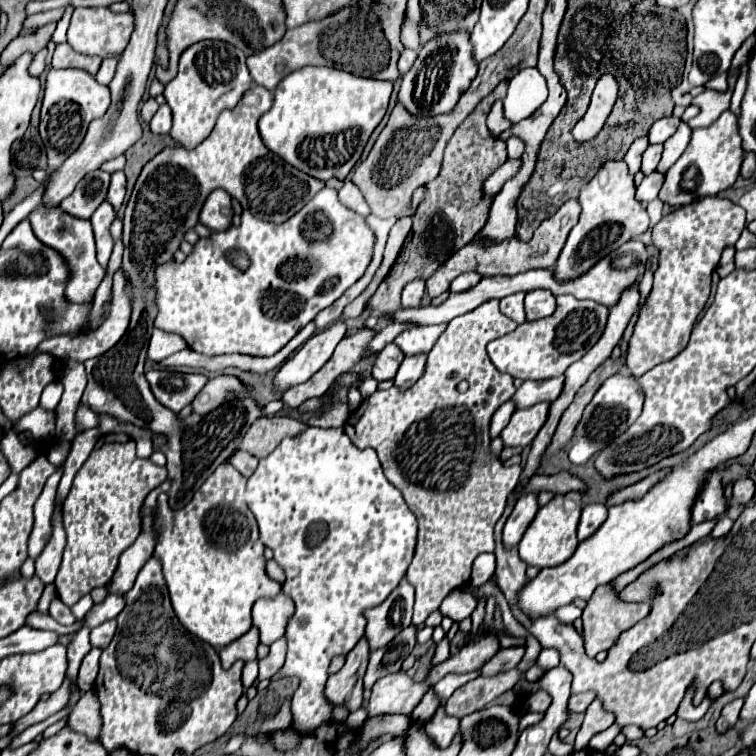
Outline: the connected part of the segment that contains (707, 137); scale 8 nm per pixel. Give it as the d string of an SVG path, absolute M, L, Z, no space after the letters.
M726 110L708 128L696 128L692 132L688 148L676 160L676 164L666 172L666 180L658 198L670 206L684 206L702 196L714 196L736 182L740 164L742 164L742 144L740 144L736 116L730 110Z

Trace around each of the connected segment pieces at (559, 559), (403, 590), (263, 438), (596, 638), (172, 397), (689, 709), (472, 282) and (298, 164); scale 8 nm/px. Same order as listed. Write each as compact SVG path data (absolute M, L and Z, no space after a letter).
M578 492L556 494L546 506L540 506L538 514L530 522L528 530L524 532L524 536L522 536L520 544L518 544L520 558L528 566L538 566L538 568L558 566L558 564L566 562L574 554L574 550L578 546L576 526L578 526L578 520L580 520L580 510L582 510L582 500L580 500Z
M402 580L398 588L376 608L366 612L366 640L370 650L384 648L384 644L392 642L402 628L412 624L412 604L414 604L414 588L408 580Z
M262 416L260 420L256 420L256 424L248 428L240 448L258 458L264 458L280 444L282 438L296 436L296 432L302 432L304 428L300 424L304 422L288 416Z
M610 586L592 594L584 608L584 646L586 654L594 658L600 650L608 650L620 632L634 626L650 612L650 604L620 604Z
M150 370L146 372L146 380L150 382L156 400L176 414L190 404L208 382L204 374L186 374L176 370Z
M690 686L688 688L688 692L686 692L686 696L684 696L684 700L682 700L682 704L680 704L680 708L678 708L678 712L676 712L676 716L679 718L684 718L684 720L688 720L688 722L698 722L706 712L708 712L708 708L712 706L712 698L706 694L704 696L704 700L696 706L692 700L694 700L694 692L696 692L696 688L694 686Z
M466 272L466 274L460 274L452 286L450 286L450 292L466 292L468 288L474 288L476 284L480 282L480 276L476 272Z
M304 66L292 74L288 74L274 92L274 104L272 108L260 118L258 130L264 140L264 144L278 154L282 160L292 164L294 168L318 178L318 180L330 180L340 178L344 180L348 172L354 168L354 164L360 160L362 150L372 134L372 130L382 122L388 100L392 94L392 82L388 80L372 80L372 78L360 78L354 74L348 74L344 70L326 68L326 66Z

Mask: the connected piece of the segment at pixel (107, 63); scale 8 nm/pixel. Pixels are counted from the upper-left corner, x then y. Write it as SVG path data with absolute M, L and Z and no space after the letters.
M108 56L108 58L102 60L100 72L96 74L96 80L98 80L100 84L110 84L110 80L112 80L112 76L114 76L114 72L116 72L116 62L118 62L116 56Z

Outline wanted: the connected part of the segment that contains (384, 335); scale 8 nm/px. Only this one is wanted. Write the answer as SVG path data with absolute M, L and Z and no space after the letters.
M392 322L392 324L388 324L384 330L380 330L376 336L374 336L374 340L370 342L370 346L368 346L368 350L370 350L370 354L376 354L376 352L380 352L386 344L390 344L400 332L404 332L404 328L412 328L412 326L416 326L416 324L400 324L400 322Z

